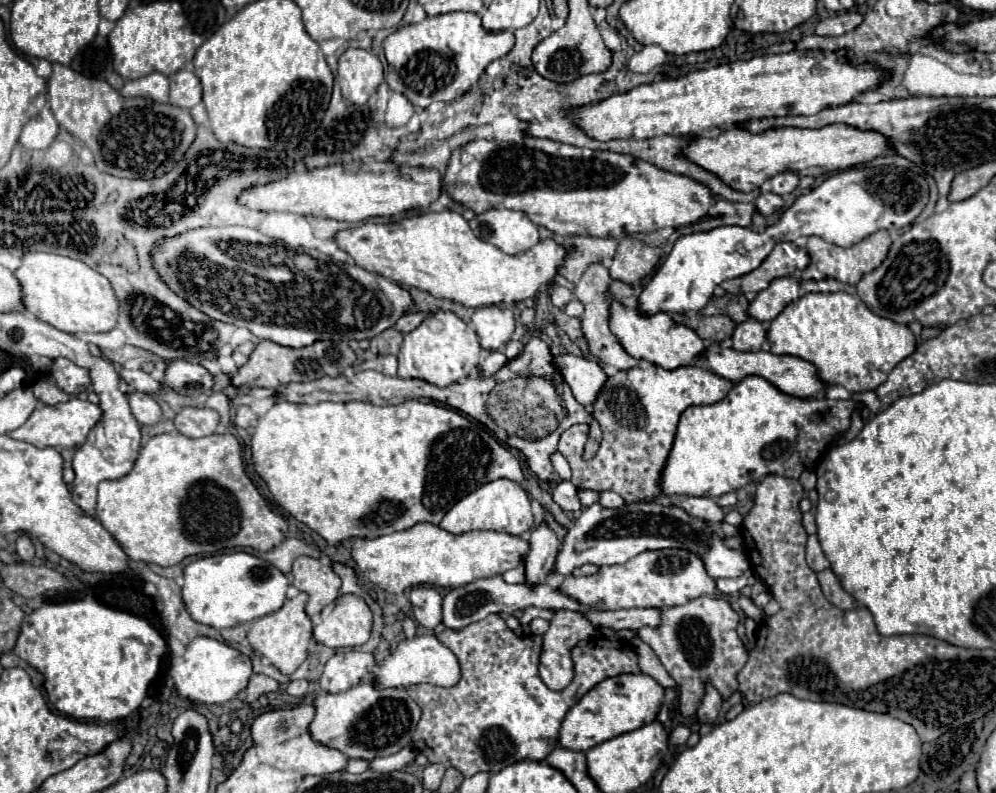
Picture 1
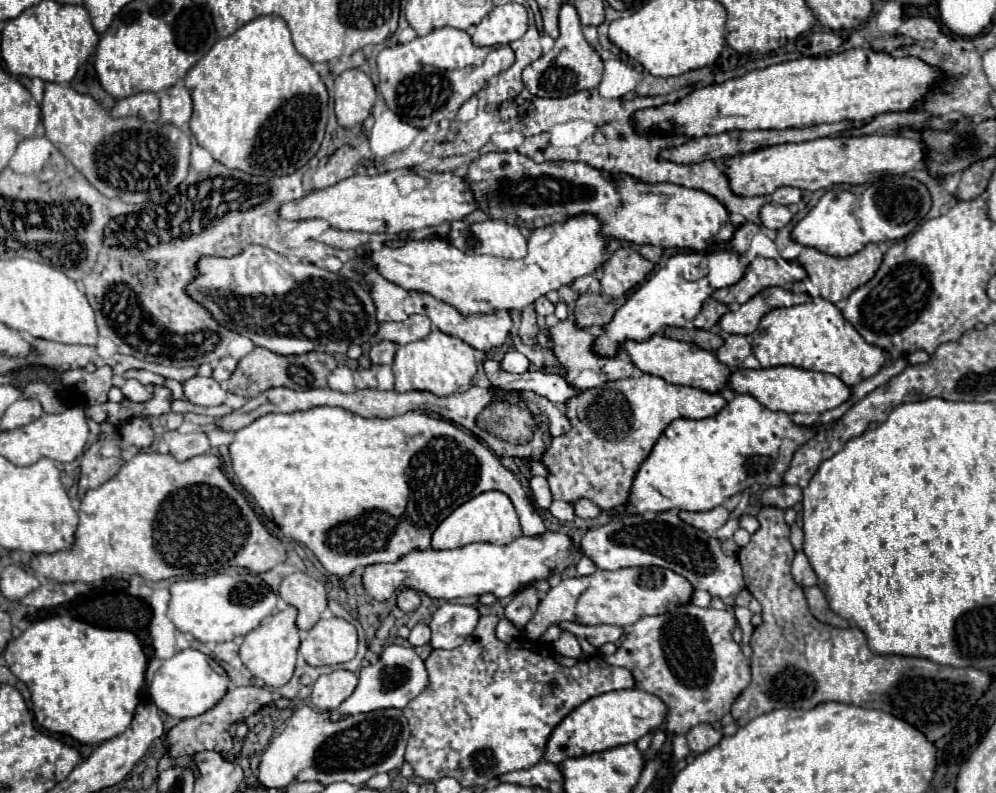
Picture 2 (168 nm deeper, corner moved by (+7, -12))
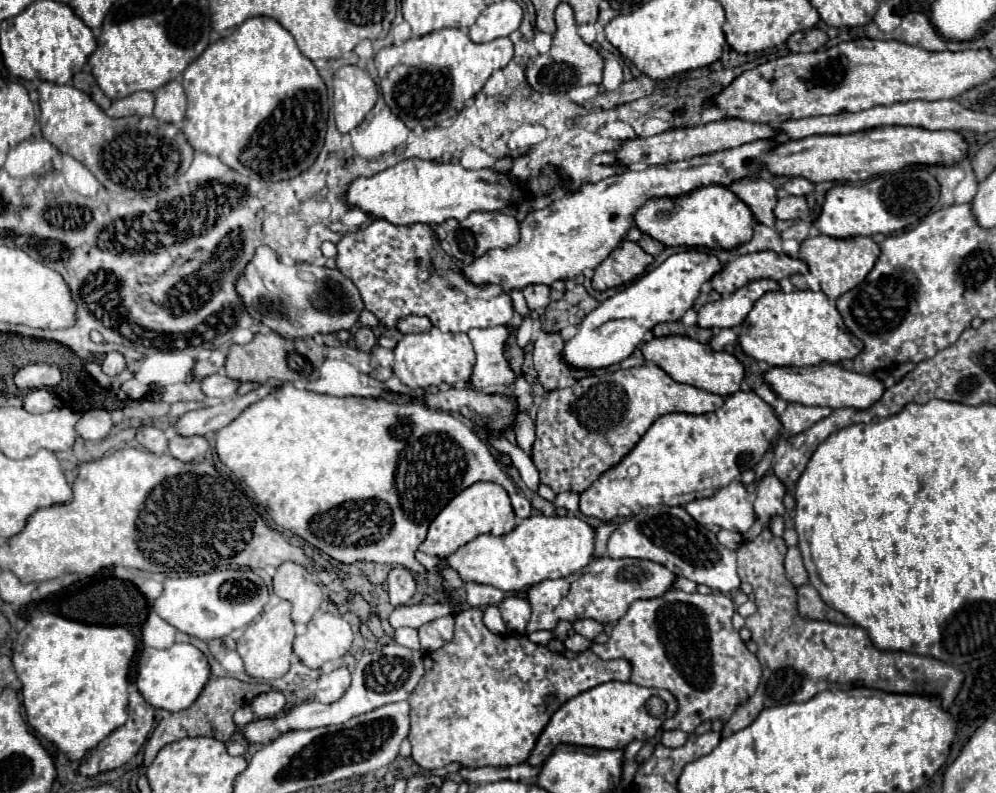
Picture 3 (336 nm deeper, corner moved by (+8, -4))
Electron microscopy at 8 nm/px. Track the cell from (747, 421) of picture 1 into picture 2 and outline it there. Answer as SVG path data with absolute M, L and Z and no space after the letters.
M738 393L718 415L708 419L676 419L654 443L654 449L642 461L638 473L634 475L634 485L630 489L628 501L624 505L626 515L642 515L646 511L710 511L724 503L724 499L752 487L752 485L782 485L782 475L786 473L794 451L814 437L812 427L798 427L782 411L770 411L760 405L752 395Z

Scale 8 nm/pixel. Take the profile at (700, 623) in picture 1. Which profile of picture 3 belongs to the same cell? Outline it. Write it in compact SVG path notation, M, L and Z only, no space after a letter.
M669 589L663 597L635 601L627 615L617 621L611 631L607 643L591 643L591 651L601 659L627 659L633 665L631 681L643 687L663 687L671 691L677 699L677 713L663 723L663 729L681 729L685 733L693 733L695 727L707 719L723 719L727 721L741 701L747 701L761 679L761 665L757 657L745 647L739 631L733 629L731 617L735 613L735 605L731 597L723 593L685 593L681 589Z

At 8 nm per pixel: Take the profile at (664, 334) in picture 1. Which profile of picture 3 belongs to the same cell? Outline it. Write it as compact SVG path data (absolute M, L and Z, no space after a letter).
M681 335L653 337L645 345L641 345L641 353L645 361L655 363L665 373L669 373L675 381L717 393L721 397L739 391L739 383L743 379L743 365L731 353L717 353L709 345L703 345L689 337L681 337Z

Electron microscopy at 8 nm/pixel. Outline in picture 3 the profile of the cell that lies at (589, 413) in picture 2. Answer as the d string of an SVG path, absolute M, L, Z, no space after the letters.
M645 363L639 367L605 373L605 375L591 375L581 379L575 387L553 391L549 397L545 397L537 411L537 441L533 445L533 463L541 475L541 483L549 485L555 493L563 491L577 491L583 493L587 487L591 487L605 471L615 467L647 433L647 429L653 425L653 421L667 413L691 413L701 415L709 411L717 411L723 405L723 397L673 381L661 367L653 363Z

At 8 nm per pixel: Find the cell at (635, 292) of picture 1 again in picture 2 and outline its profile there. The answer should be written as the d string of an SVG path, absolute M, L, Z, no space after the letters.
M582 293L574 303L574 323L580 329L588 329L592 325L606 325L614 317L616 305L610 297L598 293Z

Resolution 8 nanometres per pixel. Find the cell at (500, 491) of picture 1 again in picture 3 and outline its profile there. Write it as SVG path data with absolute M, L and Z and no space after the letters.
M475 483L461 491L429 525L427 539L421 543L421 551L435 557L447 557L457 547L475 539L477 535L505 535L517 527L517 517L511 507L507 491L497 483Z

